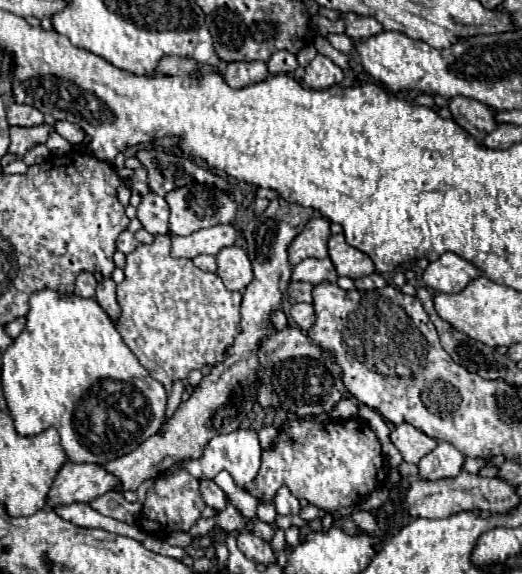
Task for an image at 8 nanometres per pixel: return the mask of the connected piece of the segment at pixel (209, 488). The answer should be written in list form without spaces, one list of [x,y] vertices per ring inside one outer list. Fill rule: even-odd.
[[[200,480],[200,494],[208,506],[214,506],[218,512],[224,510],[226,506],[224,492],[212,480]]]

